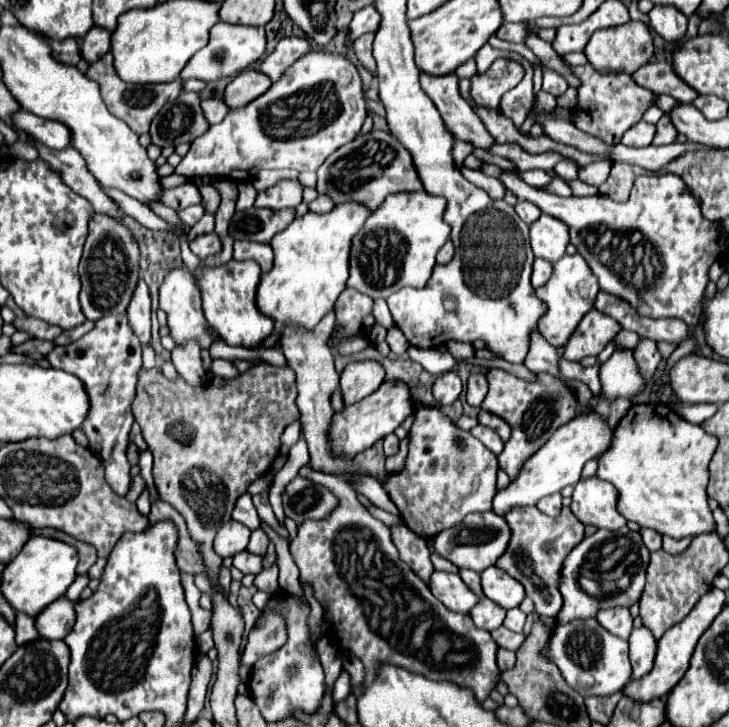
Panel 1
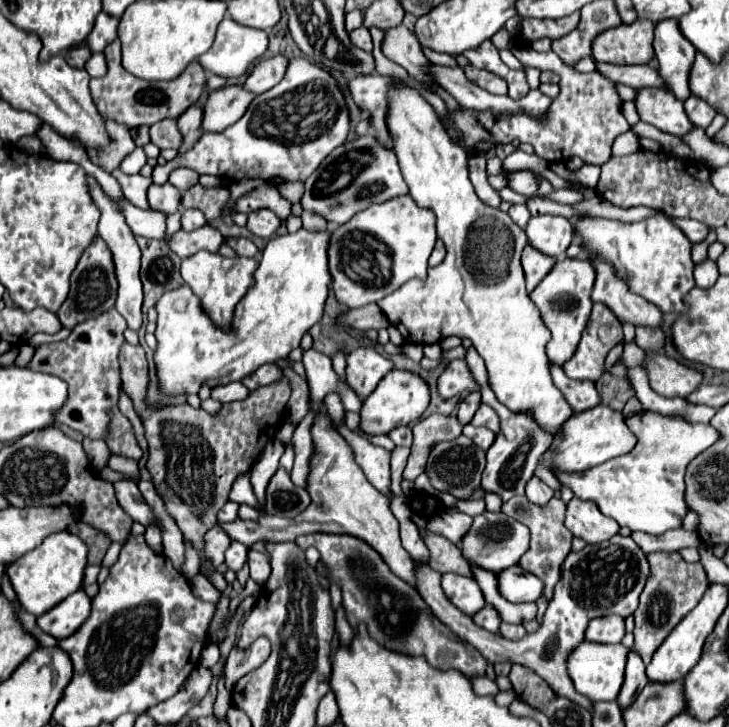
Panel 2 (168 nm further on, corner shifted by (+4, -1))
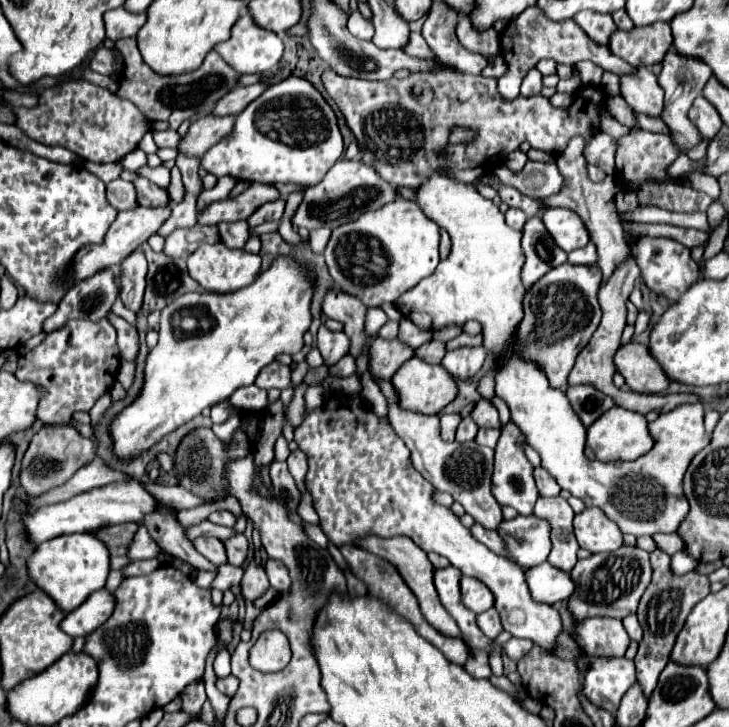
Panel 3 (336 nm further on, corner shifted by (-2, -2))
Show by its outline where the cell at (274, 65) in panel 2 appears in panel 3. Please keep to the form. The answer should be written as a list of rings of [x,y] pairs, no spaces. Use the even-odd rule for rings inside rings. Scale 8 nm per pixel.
[[[259,82],[259,84],[253,84],[253,86],[241,86],[241,88],[235,88],[233,92],[225,94],[213,108],[213,116],[237,116],[239,112],[245,110],[245,106],[249,102],[253,102],[257,96],[261,96],[261,92],[267,88],[265,82]]]

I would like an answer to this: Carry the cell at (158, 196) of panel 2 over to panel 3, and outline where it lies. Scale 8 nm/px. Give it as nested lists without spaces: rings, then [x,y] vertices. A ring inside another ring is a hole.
[[[135,178],[133,186],[137,190],[137,204],[139,206],[149,206],[149,208],[157,208],[161,204],[169,202],[167,190],[159,188],[157,184],[145,180],[145,178]]]

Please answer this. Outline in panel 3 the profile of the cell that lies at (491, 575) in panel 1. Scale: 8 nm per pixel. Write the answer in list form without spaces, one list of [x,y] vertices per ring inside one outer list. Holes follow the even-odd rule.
[[[549,562],[533,566],[527,572],[527,584],[535,600],[555,604],[561,600],[567,600],[575,592],[575,582],[571,576]]]

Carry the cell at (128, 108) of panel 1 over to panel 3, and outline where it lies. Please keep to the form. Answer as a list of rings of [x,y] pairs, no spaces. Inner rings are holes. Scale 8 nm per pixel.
[[[135,36],[117,40],[115,46],[125,58],[125,72],[121,76],[117,96],[133,102],[147,120],[167,120],[173,130],[177,130],[185,120],[195,120],[203,114],[207,116],[213,110],[213,104],[239,84],[241,74],[235,72],[225,60],[221,60],[217,52],[209,52],[203,64],[193,72],[179,76],[161,76],[143,62]]]

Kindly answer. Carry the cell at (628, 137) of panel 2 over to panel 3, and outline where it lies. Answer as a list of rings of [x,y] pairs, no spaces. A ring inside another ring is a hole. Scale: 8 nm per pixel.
[[[603,132],[595,134],[589,140],[587,148],[585,148],[587,162],[593,164],[593,166],[597,166],[597,168],[601,168],[607,174],[615,172],[615,160],[613,160],[613,156],[615,156],[615,140],[611,136],[603,134]]]

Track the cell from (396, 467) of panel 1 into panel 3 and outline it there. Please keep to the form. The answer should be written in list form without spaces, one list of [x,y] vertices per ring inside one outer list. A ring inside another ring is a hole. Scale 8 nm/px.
[[[441,414],[441,438],[445,442],[453,442],[455,440],[455,430],[461,422],[459,414]]]

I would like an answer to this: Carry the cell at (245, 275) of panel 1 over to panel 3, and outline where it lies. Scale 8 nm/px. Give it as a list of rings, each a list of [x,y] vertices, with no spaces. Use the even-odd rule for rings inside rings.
[[[217,242],[217,244],[201,244],[187,258],[187,268],[189,268],[189,276],[193,280],[197,280],[207,292],[225,294],[225,292],[245,288],[257,278],[259,268],[261,268],[261,256],[251,254],[251,252],[243,250],[243,248],[227,248],[221,242]]]

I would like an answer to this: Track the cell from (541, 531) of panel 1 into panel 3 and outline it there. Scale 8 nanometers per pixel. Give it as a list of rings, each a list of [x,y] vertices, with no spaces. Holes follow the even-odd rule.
[[[539,496],[535,504],[535,516],[541,516],[553,522],[553,550],[547,558],[549,564],[561,568],[563,572],[571,572],[577,562],[579,544],[573,534],[573,516],[569,502],[561,496],[557,498],[543,498]]]

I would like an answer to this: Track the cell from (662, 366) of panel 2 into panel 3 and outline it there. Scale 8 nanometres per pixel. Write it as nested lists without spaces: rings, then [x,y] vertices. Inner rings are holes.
[[[639,342],[619,346],[613,356],[613,364],[633,392],[659,394],[669,384],[669,380],[665,380],[665,374],[657,368],[655,360],[649,356],[647,346]]]

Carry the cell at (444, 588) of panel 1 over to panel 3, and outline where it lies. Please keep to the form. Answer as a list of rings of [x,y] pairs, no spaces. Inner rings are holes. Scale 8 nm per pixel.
[[[471,576],[461,578],[461,598],[463,598],[463,604],[475,614],[481,614],[495,604],[491,590],[481,580]]]

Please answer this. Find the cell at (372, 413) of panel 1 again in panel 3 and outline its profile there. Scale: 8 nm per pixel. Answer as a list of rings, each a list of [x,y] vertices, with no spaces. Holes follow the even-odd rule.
[[[417,356],[401,364],[401,368],[393,376],[393,384],[401,396],[401,404],[405,404],[405,408],[413,408],[413,412],[439,414],[457,396],[455,378],[441,364],[427,364],[425,360]]]

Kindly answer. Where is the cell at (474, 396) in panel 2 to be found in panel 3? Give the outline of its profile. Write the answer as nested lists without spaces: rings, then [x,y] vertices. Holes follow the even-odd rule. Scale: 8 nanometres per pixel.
[[[465,416],[465,418],[461,420],[461,424],[459,424],[459,428],[457,428],[455,440],[463,444],[463,442],[473,440],[475,434],[477,434],[477,424],[473,424],[473,420],[469,420],[469,416]]]

